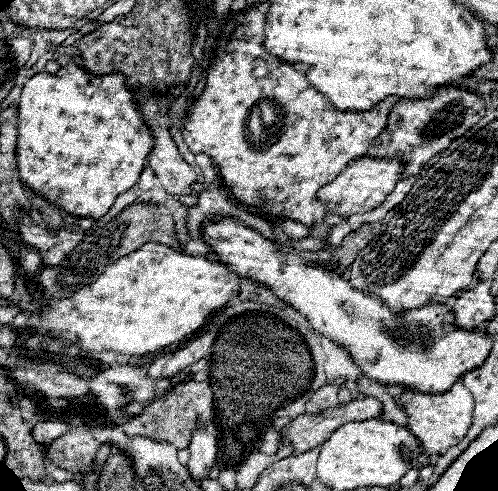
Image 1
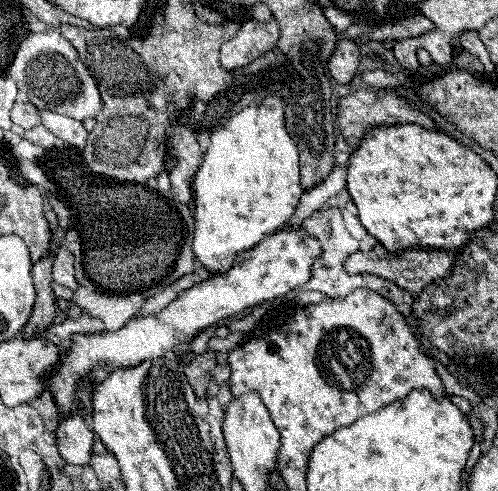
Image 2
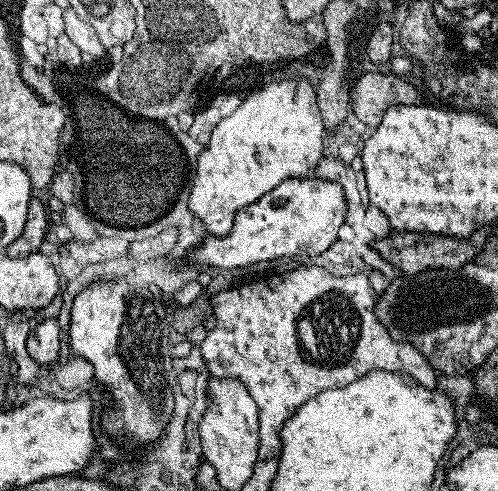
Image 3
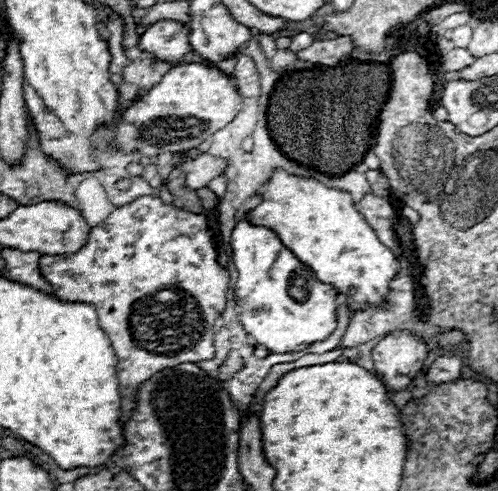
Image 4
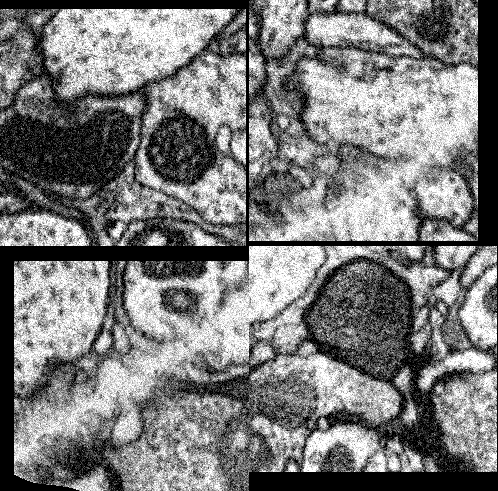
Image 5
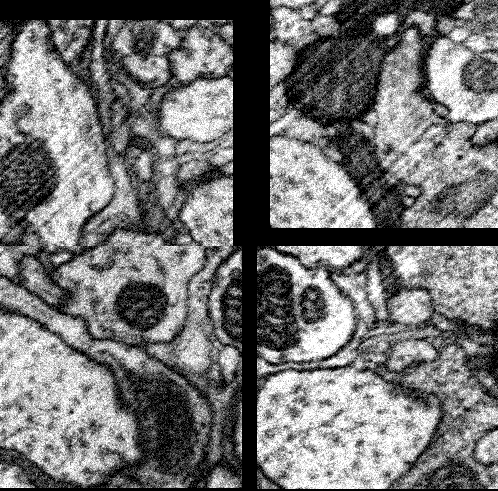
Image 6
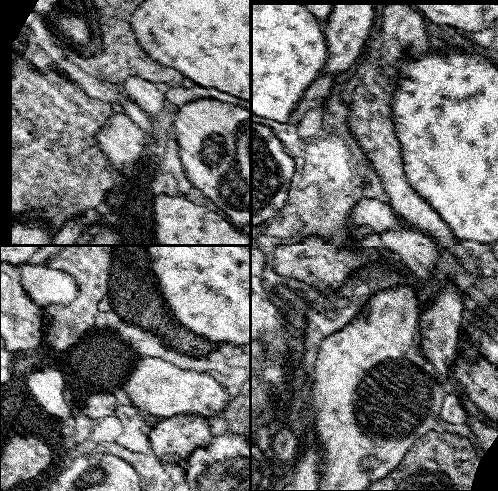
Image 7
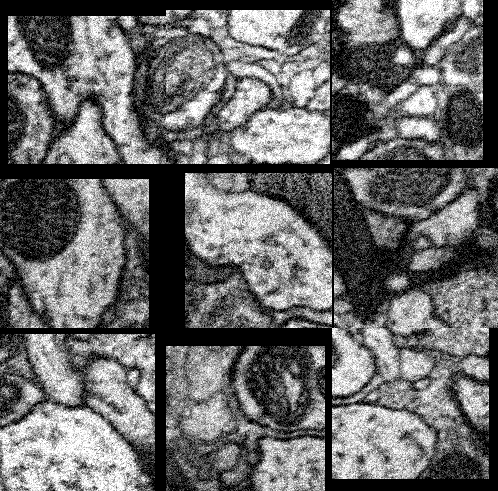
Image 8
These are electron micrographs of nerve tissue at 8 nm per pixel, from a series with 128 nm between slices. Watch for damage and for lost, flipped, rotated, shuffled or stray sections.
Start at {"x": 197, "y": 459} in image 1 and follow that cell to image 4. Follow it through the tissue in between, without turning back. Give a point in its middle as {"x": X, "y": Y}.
{"x": 489, "y": 65}

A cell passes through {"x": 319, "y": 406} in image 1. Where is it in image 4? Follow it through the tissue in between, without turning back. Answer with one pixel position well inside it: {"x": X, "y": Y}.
{"x": 323, "y": 53}

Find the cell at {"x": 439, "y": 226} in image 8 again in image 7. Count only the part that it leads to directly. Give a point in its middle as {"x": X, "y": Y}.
{"x": 25, "y": 239}

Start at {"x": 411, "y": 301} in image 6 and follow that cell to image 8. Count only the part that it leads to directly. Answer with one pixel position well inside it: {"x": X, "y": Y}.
{"x": 410, "y": 317}

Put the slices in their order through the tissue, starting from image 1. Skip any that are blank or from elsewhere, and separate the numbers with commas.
1, 2, 3, 4, 5, 6, 7, 8

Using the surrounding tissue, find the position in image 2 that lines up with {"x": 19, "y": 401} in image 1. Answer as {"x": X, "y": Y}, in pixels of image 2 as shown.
{"x": 231, "y": 12}

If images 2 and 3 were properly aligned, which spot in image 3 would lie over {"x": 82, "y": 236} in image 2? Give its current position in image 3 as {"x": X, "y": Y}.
{"x": 97, "y": 160}

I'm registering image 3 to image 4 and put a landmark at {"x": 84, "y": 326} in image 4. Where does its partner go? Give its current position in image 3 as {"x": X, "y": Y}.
{"x": 330, "y": 410}

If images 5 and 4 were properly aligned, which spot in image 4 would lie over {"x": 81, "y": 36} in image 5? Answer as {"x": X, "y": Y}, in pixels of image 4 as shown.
{"x": 81, "y": 441}

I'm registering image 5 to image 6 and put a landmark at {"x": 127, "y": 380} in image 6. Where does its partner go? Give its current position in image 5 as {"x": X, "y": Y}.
{"x": 115, "y": 120}

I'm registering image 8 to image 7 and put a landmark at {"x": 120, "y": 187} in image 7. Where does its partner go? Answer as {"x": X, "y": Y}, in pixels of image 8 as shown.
{"x": 397, "y": 295}

